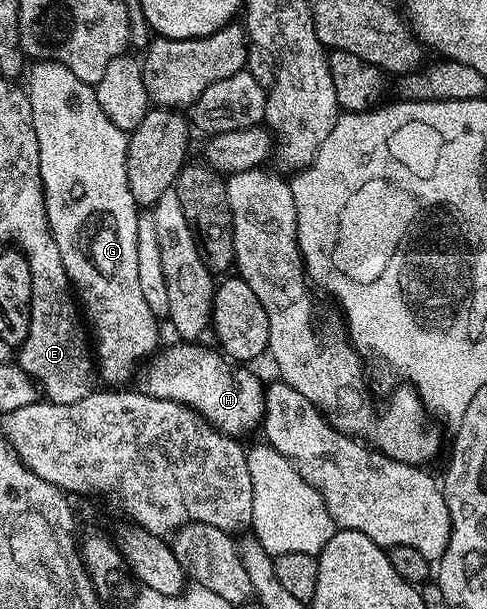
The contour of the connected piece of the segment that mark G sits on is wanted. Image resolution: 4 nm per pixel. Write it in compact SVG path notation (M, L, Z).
M37 61L28 68L28 75L27 94L31 101L35 137L39 141L39 173L45 190L49 228L55 237L55 245L59 245L63 269L67 269L67 277L79 296L84 318L91 328L100 378L102 375L109 385L125 385L132 377L133 370L135 375L139 364L148 360L159 347L159 319L153 315L139 287L139 208L135 197L131 197L131 185L127 177L129 137L113 124L107 113L103 113L103 105L99 105L94 84L79 81L71 69L61 63Z

